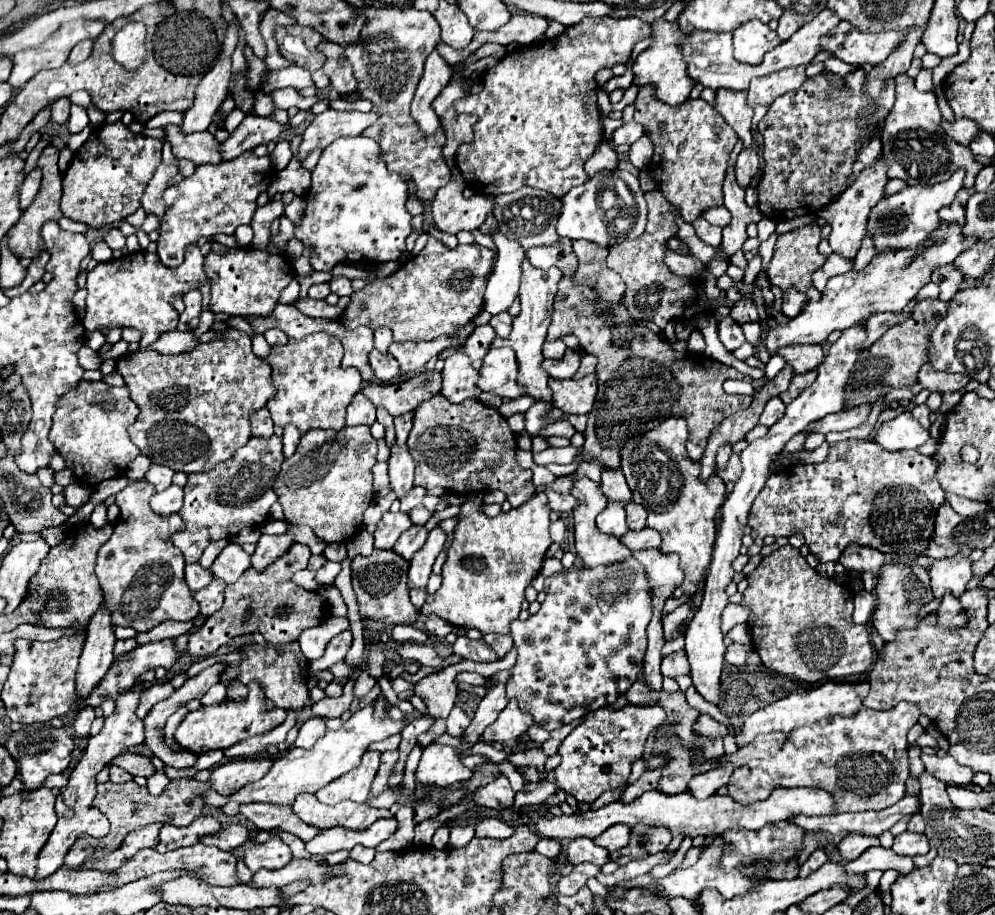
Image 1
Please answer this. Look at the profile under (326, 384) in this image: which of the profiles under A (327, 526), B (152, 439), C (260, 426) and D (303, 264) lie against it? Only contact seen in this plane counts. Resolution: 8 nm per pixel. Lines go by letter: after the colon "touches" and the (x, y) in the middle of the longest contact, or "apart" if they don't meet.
A: touches (324, 429)
B: touches (271, 381)
C: touches (270, 415)
D: apart

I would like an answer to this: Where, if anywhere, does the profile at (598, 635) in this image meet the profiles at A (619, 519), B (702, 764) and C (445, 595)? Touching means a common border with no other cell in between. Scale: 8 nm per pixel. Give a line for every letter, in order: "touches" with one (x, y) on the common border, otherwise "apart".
A: apart
B: touches (631, 685)
C: touches (509, 625)

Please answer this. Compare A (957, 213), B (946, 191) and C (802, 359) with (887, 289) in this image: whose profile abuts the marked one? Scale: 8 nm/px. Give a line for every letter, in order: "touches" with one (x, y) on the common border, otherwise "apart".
A: touches (952, 222)
B: touches (911, 248)
C: touches (795, 344)

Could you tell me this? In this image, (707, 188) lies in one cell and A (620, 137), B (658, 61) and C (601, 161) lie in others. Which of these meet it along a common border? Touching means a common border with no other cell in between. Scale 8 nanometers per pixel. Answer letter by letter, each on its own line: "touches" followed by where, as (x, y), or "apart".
A: touches (641, 125)
B: touches (661, 99)
C: apart

